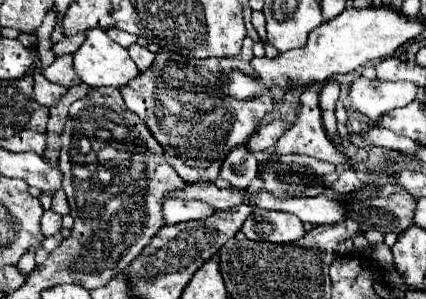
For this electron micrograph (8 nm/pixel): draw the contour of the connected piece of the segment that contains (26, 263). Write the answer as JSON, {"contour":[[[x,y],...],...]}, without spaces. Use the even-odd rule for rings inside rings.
{"contour":[[[30,248],[30,252],[26,252],[26,254],[18,260],[16,268],[22,270],[22,274],[30,274],[30,270],[34,270],[34,266],[36,266],[36,262],[34,262],[34,248]]]}

